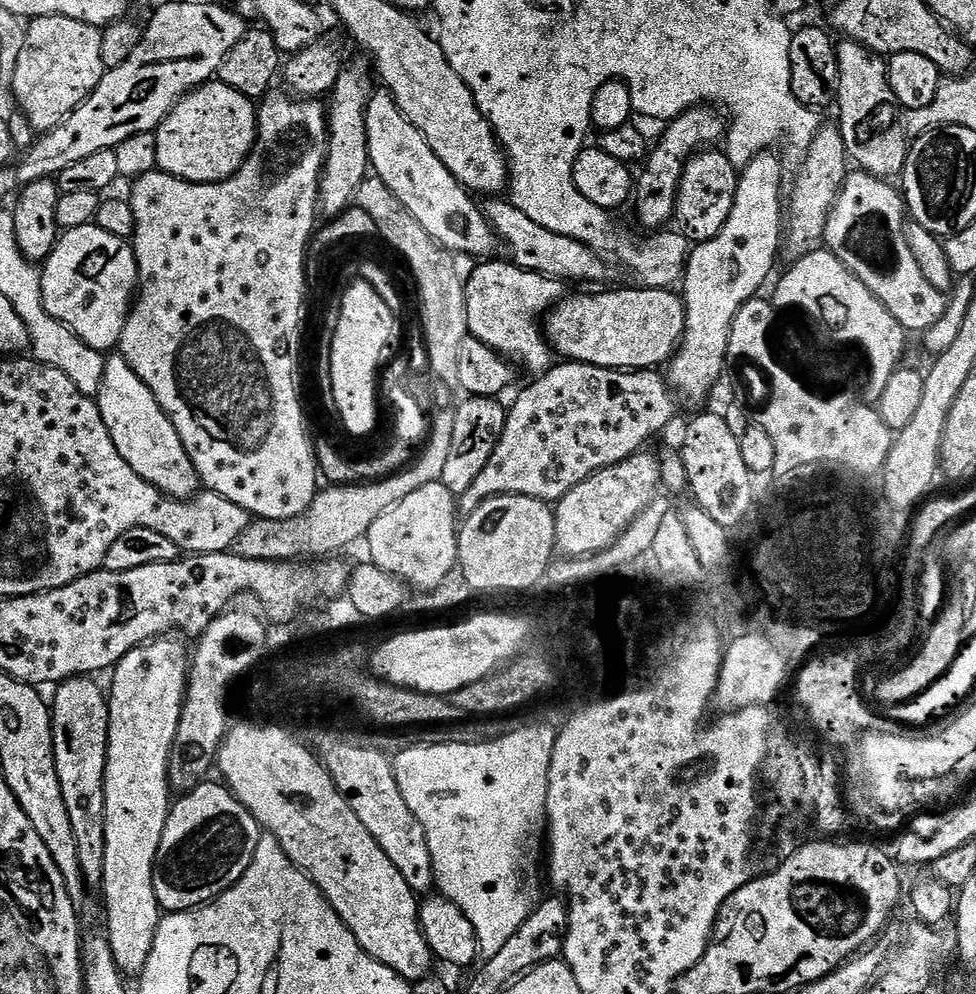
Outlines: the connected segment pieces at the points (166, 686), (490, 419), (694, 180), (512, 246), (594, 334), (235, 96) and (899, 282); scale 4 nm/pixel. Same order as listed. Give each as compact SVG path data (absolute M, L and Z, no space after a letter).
M157 638L148 641L147 644L139 644L134 650L130 650L116 663L116 667L111 669L112 692L107 693L108 698L108 757L106 758L106 774L104 775L104 793L106 794L106 810L104 811L104 821L106 822L106 870L104 871L104 882L102 893L104 892L104 912L108 915L108 928L106 935L110 942L110 950L114 952L114 962L118 964L118 970L123 972L125 977L136 978L144 971L146 962L150 958L150 950L154 946L154 934L158 930L162 919L162 909L158 898L154 894L154 866L156 865L156 855L162 842L162 834L166 830L166 822L170 811L170 785L168 780L168 763L171 760L172 747L175 744L175 735L178 734L179 718L182 714L184 705L185 688L188 685L188 674L190 665L189 649L184 649L184 644L180 638Z
M468 396L451 413L454 418L454 434L450 437L450 458L442 469L440 483L457 498L466 494L466 490L470 490L470 486L477 481L486 462L490 462L490 454L494 454L494 446L498 446L502 438L508 414L505 405L500 405L500 402L490 396Z
M701 150L689 158L678 190L674 220L675 223L680 223L681 230L685 232L681 233L693 245L710 242L710 238L718 238L718 230L722 230L722 226L726 226L726 218L730 218L730 210L734 210L734 198L740 181L738 168L731 155L723 156L722 153L716 151L720 150Z
M492 198L489 204L483 205L484 214L492 225L499 243L508 247L507 255L511 263L519 268L537 272L548 276L551 280L604 280L608 276L609 261L591 252L582 242L574 242L574 238L566 238L562 234L554 234L554 230L546 230L546 226L538 226L538 222L526 218L518 206L514 206L507 199Z
M631 287L593 296L565 295L542 324L553 353L568 362L621 370L656 370L667 365L684 336L684 301L666 288Z
M209 82L188 92L156 127L156 166L159 171L195 184L216 184L244 165L256 144L258 108L238 90Z
M849 171L836 204L832 207L830 218L826 222L823 247L832 252L898 318L905 333L923 334L942 318L946 307L945 293L934 290L922 270L908 241L909 217L903 195L891 188L887 179L871 176L868 172Z

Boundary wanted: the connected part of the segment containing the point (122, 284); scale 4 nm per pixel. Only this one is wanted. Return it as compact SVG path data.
M94 222L65 231L44 261L41 276L42 302L48 313L58 318L58 322L66 325L83 344L99 352L111 353L119 345L140 283L136 252L128 240L106 234L106 230Z

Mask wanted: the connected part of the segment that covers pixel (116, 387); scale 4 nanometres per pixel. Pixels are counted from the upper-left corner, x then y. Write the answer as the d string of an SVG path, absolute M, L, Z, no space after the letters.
M119 354L105 359L98 403L102 422L106 422L106 430L110 430L114 446L118 446L118 454L130 462L130 470L134 470L134 474L146 478L150 486L174 500L191 500L201 491L200 475L194 470L194 462L190 462L190 454L186 454L182 446L182 438L178 438L178 430L174 430L150 386L130 370L130 362Z

